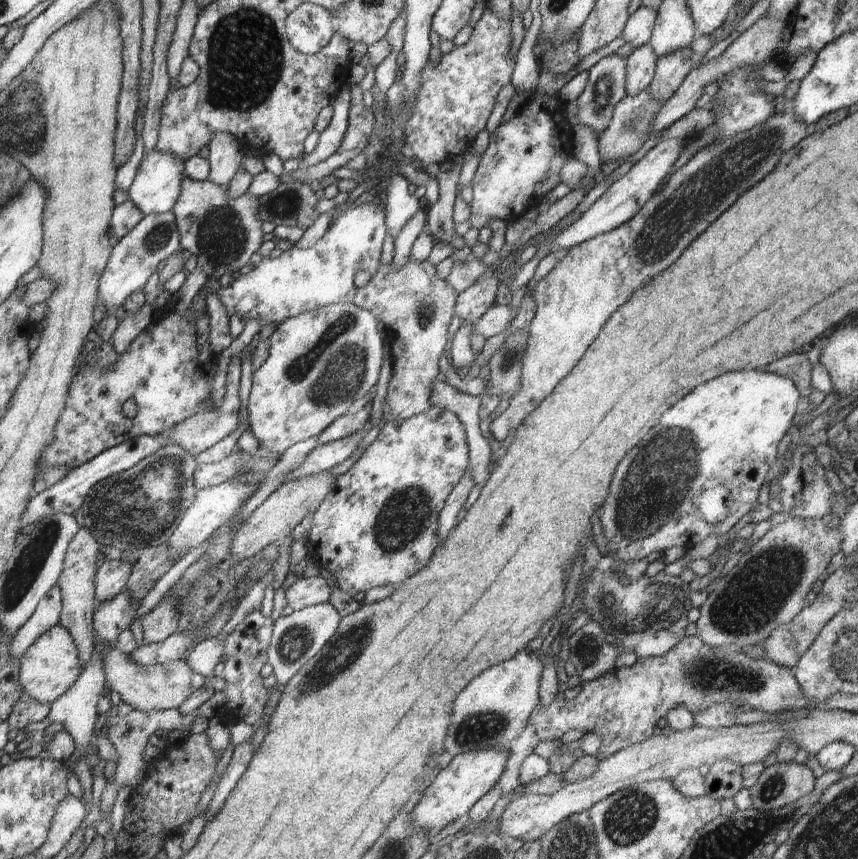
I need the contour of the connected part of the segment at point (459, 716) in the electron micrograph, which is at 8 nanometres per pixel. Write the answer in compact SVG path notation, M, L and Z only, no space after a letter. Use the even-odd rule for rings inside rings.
M526 648L514 658L488 668L476 676L454 700L454 714L444 741L445 751L456 756L476 749L496 748L508 750L510 742L526 728L530 714L540 704L540 678L542 678L543 650Z

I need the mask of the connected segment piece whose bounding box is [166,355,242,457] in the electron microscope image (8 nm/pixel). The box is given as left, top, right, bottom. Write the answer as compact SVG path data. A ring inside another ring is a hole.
M233 355L228 365L227 379L226 379L226 396L224 402L218 410L214 407L213 410L208 412L201 412L194 414L190 418L186 418L184 422L180 422L178 426L174 426L170 432L167 432L168 440L172 440L176 445L180 445L190 456L196 457L200 452L212 448L218 441L230 436L238 426L240 426L240 396L238 390L240 388L240 372L242 368L242 357Z

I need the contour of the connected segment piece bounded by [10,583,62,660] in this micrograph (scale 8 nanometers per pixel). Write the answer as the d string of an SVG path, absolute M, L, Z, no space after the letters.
M56 583L44 598L40 599L34 614L19 628L12 637L10 656L19 660L24 652L50 628L59 624L62 612L62 592Z

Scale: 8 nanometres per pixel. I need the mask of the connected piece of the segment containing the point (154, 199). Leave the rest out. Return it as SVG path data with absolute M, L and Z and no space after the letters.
M152 148L146 152L137 168L134 181L128 190L128 198L136 204L136 208L148 214L160 214L172 210L174 203L180 196L182 190L182 180L184 180L184 162L176 160L172 152L158 152Z

